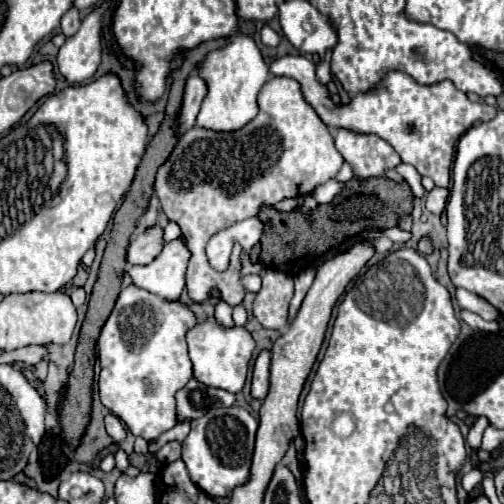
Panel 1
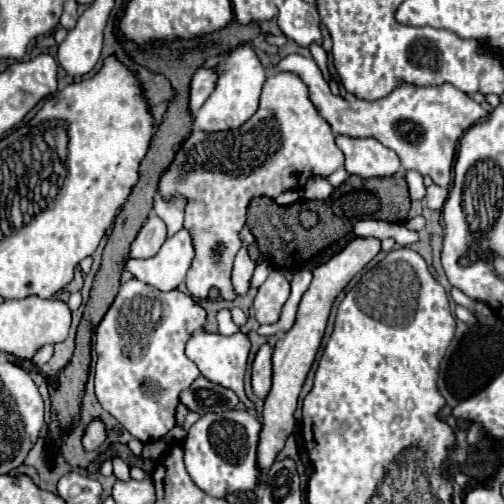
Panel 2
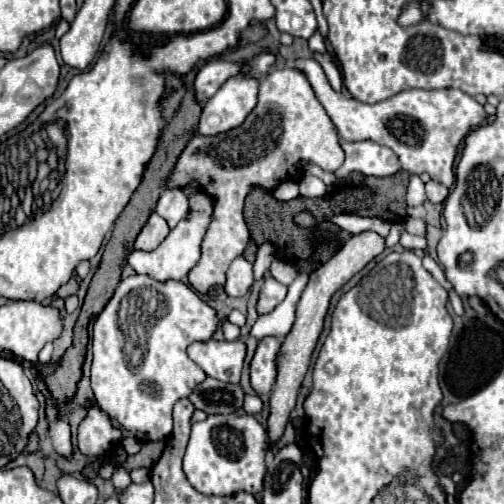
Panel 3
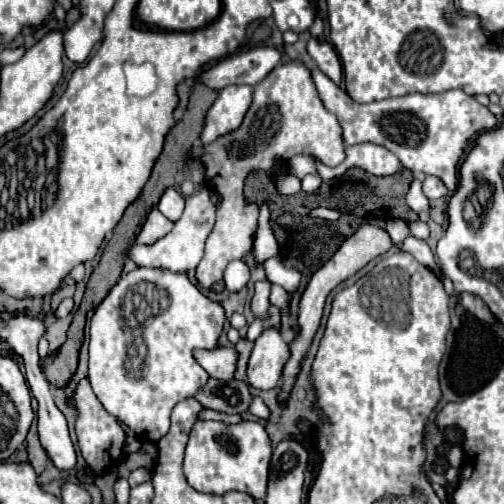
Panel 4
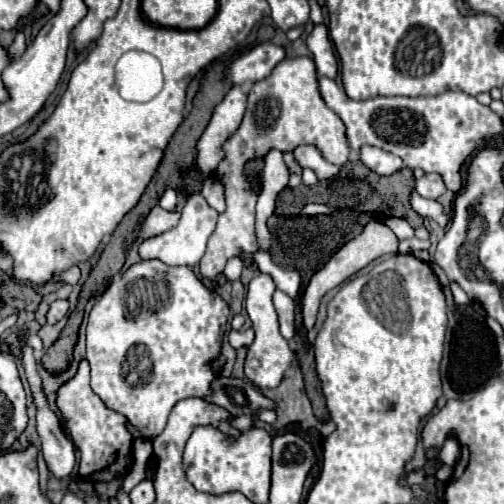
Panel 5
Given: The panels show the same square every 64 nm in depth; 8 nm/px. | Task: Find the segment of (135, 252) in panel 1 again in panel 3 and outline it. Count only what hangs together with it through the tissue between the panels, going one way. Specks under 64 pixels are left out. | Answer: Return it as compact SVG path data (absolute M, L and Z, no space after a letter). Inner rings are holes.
M152 212L150 218L148 218L148 222L146 222L146 226L138 234L134 248L152 250L152 248L156 248L168 236L168 232L170 232L170 228L168 228L166 220L162 216L158 216L156 212Z

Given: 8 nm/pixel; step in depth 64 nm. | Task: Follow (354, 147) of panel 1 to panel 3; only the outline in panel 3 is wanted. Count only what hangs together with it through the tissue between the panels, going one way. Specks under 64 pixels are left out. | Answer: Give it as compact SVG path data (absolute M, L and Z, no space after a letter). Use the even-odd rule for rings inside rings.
M341 142L345 153L344 164L334 172L338 178L344 178L350 172L362 172L366 176L392 176L400 170L398 156L376 142Z

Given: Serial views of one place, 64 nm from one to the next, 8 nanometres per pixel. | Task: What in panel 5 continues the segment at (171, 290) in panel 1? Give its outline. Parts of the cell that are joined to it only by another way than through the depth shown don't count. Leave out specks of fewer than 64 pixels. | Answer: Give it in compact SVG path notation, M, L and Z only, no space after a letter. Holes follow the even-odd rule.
M192 194L190 200L186 202L184 210L182 210L180 222L174 228L162 232L158 236L146 238L140 244L140 248L138 248L140 258L144 258L144 260L146 258L158 258L168 266L196 266L200 262L200 258L204 256L208 238L212 236L212 232L216 228L216 220L218 220L218 212L214 208L210 208L200 194Z

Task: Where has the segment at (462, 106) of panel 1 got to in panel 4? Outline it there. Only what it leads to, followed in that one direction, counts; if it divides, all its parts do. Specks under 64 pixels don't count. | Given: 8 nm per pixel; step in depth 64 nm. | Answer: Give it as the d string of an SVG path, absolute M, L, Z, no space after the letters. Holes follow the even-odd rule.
M312 68L312 78L326 110L330 110L338 118L344 130L342 136L346 146L362 142L380 144L394 152L404 168L438 176L450 192L458 188L456 166L464 156L468 142L480 132L494 130L498 126L496 116L486 106L478 104L474 96L468 96L462 90L448 90L444 94L408 94L402 98L356 104L346 94L346 90L336 86L318 68Z

